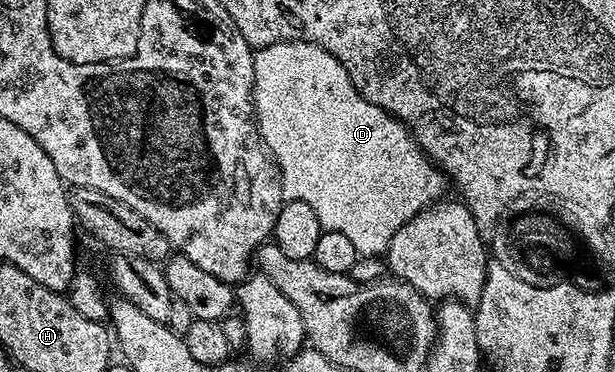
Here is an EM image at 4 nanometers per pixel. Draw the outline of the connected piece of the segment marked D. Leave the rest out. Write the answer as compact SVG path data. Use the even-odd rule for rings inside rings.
M301 38L281 40L270 44L267 48L259 48L254 52L254 115L258 121L258 135L262 137L262 143L266 151L274 157L278 166L278 174L282 177L282 195L286 200L299 200L308 202L316 218L320 218L320 226L327 232L345 234L356 246L359 256L378 256L385 253L387 244L390 243L392 234L400 230L404 222L408 222L417 212L429 208L431 204L443 199L442 192L448 188L448 180L441 168L437 167L433 160L423 152L422 147L414 141L410 135L410 129L397 120L395 116L389 116L383 108L368 102L358 92L358 87L352 82L348 70L339 62L332 53L318 44L311 44L310 41Z

